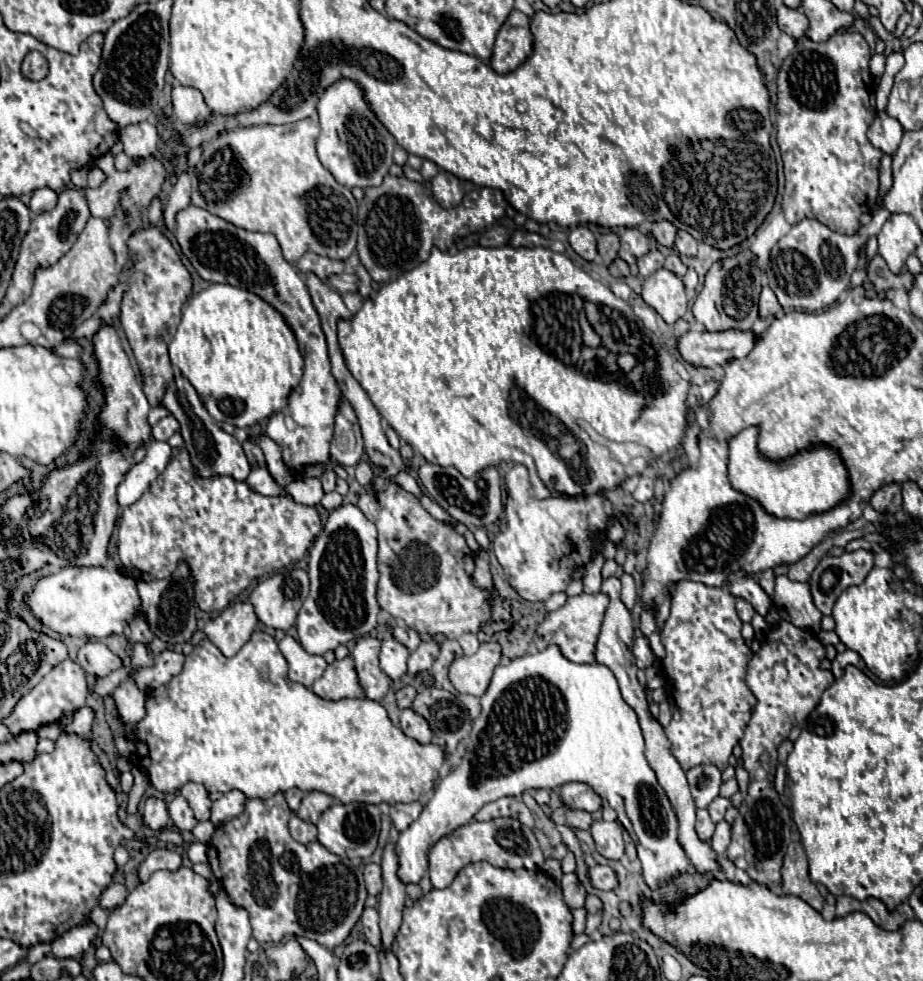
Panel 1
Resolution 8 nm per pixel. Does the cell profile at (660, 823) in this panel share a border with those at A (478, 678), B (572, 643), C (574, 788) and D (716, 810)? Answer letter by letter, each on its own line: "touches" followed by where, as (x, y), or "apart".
A: touches (488, 686)
B: touches (566, 657)
C: touches (579, 781)
D: apart

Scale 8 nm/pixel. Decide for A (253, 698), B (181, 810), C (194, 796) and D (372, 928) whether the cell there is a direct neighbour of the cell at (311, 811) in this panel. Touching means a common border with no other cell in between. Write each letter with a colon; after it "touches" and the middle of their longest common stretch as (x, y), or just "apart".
A: touches (324, 793)
B: apart
C: apart
D: apart

